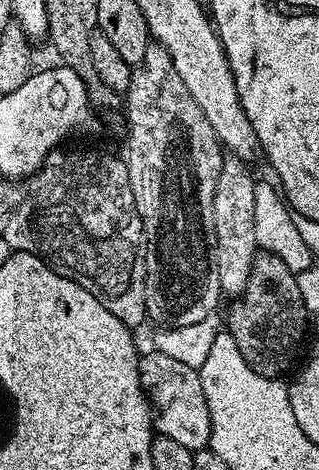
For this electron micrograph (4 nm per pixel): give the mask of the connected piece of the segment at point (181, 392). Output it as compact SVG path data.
M157 352L143 353L138 359L138 380L152 407L152 426L161 437L176 440L189 450L205 450L210 444L208 400L204 400L202 376L181 360Z

